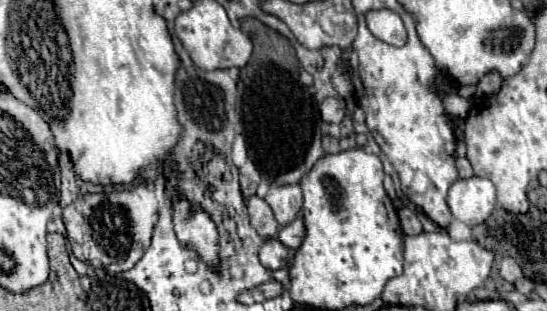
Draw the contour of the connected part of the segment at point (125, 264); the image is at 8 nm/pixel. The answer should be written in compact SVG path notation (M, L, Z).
M142 182L134 188L114 190L110 194L78 194L78 200L64 208L62 220L68 232L72 254L78 260L114 272L130 270L148 248L152 228L158 220L154 182Z

